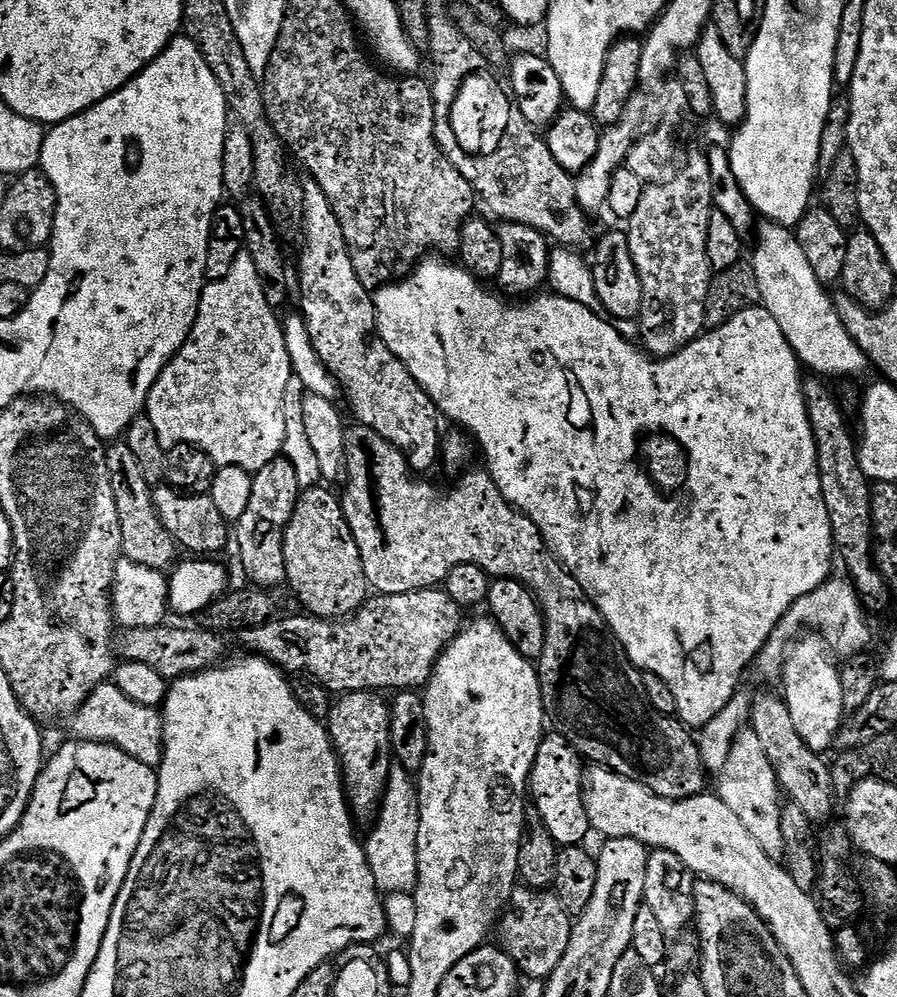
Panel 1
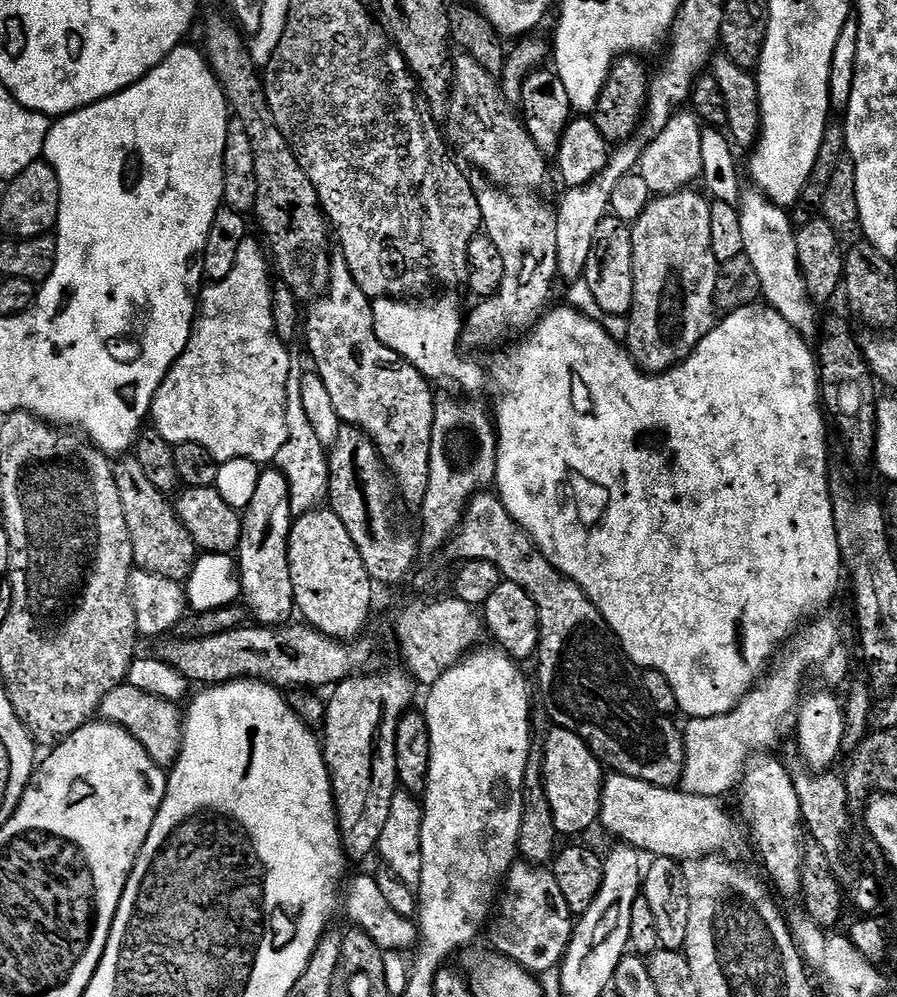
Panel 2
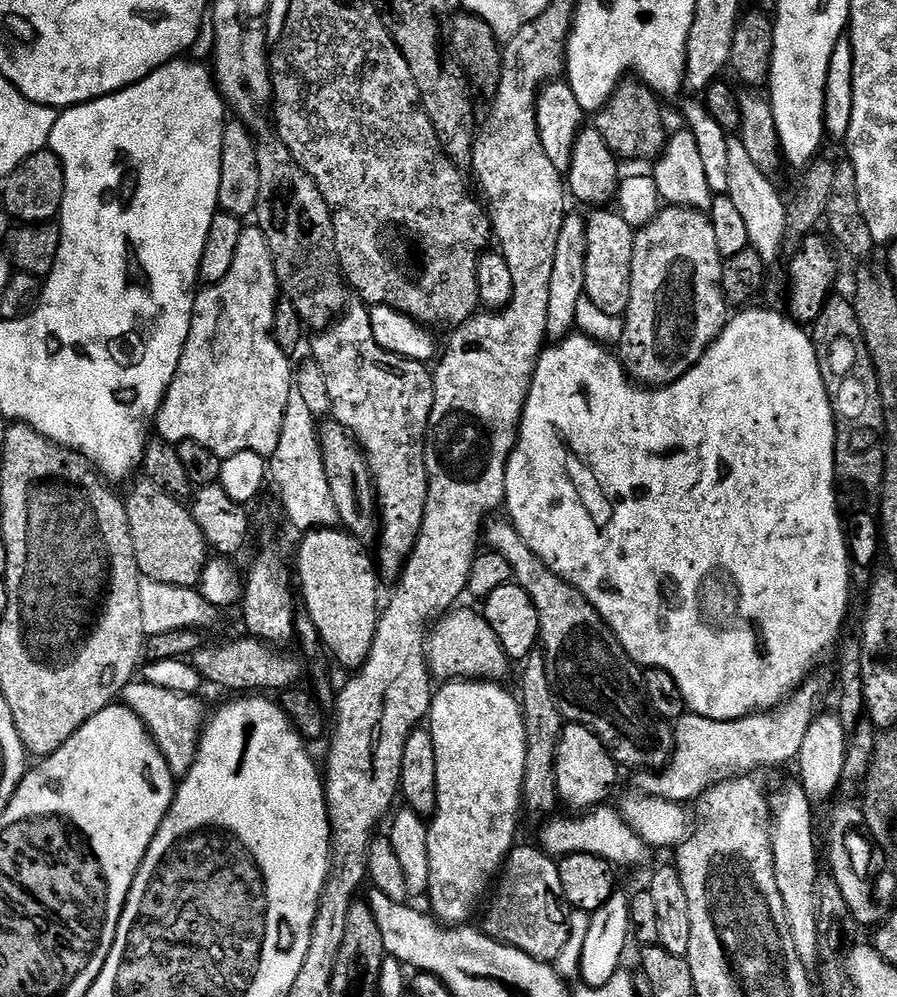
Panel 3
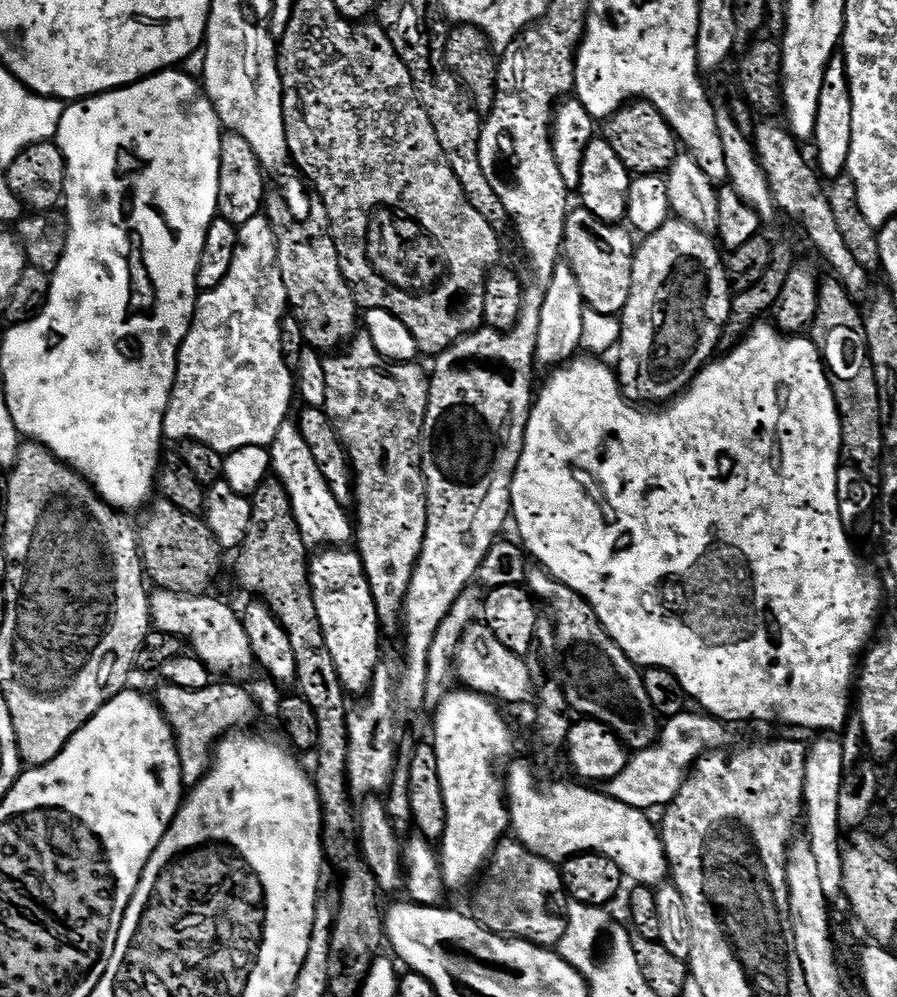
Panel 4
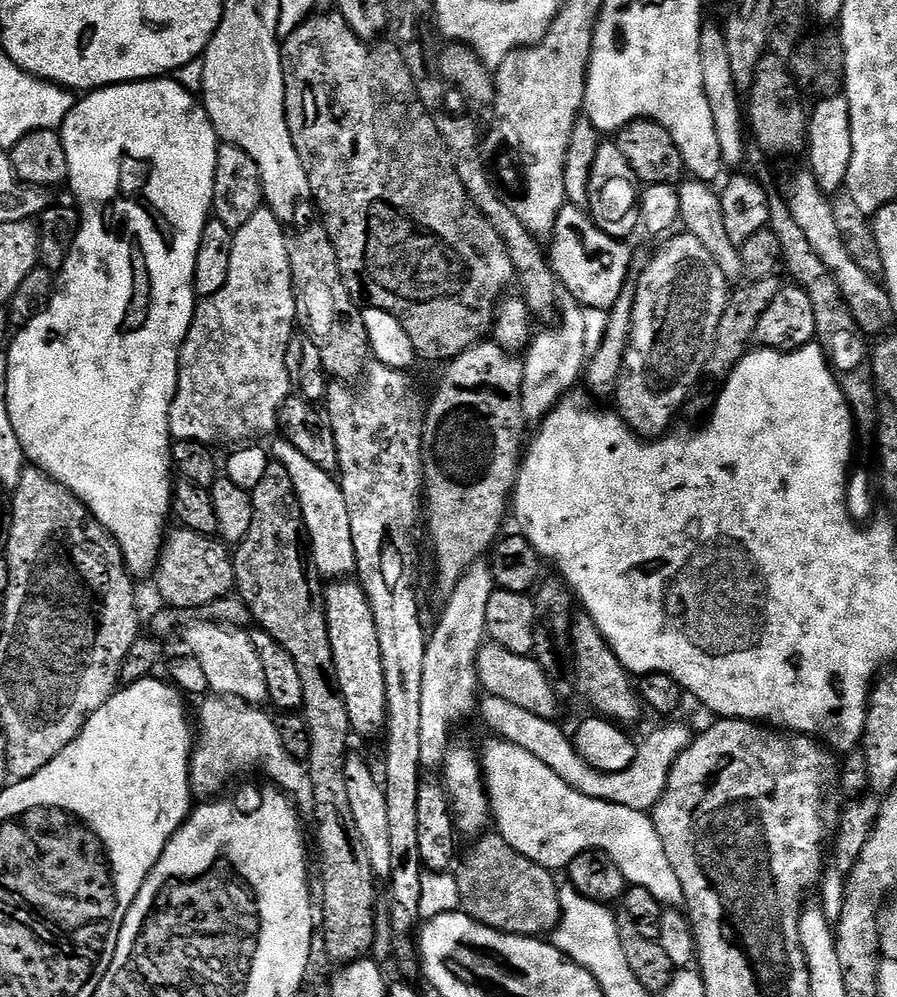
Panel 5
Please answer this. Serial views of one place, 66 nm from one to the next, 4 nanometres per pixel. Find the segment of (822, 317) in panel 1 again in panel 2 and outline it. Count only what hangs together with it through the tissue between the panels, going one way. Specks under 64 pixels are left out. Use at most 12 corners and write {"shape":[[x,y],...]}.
{"shape":[[759,190],[738,205],[760,294],[801,336],[818,308],[793,217]]}

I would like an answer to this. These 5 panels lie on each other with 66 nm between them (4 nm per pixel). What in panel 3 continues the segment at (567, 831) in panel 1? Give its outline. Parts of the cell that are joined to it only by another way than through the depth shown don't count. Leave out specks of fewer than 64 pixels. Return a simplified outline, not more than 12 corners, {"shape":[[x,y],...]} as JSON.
{"shape":[[567,723],[555,758],[559,801],[601,805],[619,767],[591,729]]}

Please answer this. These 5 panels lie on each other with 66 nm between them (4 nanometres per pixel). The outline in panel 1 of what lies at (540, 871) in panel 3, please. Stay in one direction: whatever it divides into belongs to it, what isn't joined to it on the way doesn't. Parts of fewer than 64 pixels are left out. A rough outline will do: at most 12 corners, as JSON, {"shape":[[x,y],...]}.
{"shape":[[520,886],[498,921],[504,953],[543,981],[573,917],[555,891]]}

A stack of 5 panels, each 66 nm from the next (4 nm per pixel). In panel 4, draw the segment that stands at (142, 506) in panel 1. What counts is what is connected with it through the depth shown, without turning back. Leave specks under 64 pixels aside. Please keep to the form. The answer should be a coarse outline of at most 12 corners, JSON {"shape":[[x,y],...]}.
{"shape":[[153,499],[139,525],[147,579],[205,595],[222,549],[200,516]]}

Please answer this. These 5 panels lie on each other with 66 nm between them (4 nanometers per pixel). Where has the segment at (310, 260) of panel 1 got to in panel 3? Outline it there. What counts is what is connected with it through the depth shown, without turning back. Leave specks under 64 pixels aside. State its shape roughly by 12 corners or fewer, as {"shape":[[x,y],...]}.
{"shape":[[352,302],[315,333],[331,419],[368,463],[378,572],[426,514],[429,365],[378,346]]}

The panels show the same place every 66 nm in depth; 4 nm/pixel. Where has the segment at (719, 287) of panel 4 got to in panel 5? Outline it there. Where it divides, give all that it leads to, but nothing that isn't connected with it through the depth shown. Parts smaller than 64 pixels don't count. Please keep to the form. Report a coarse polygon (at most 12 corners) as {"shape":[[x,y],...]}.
{"shape":[[669,235],[632,298],[614,403],[645,438],[705,375],[730,281]]}

